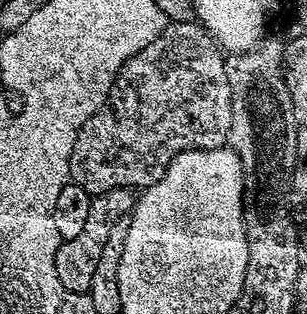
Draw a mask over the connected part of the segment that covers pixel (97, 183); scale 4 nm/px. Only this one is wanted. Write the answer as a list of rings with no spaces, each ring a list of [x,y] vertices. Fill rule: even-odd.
[[[191,21],[171,23],[146,48],[132,55],[113,80],[103,106],[82,124],[70,156],[69,179],[93,196],[119,186],[147,188],[164,175],[164,169],[181,151],[225,145],[230,132],[230,84],[228,66],[220,53],[216,39]]]

